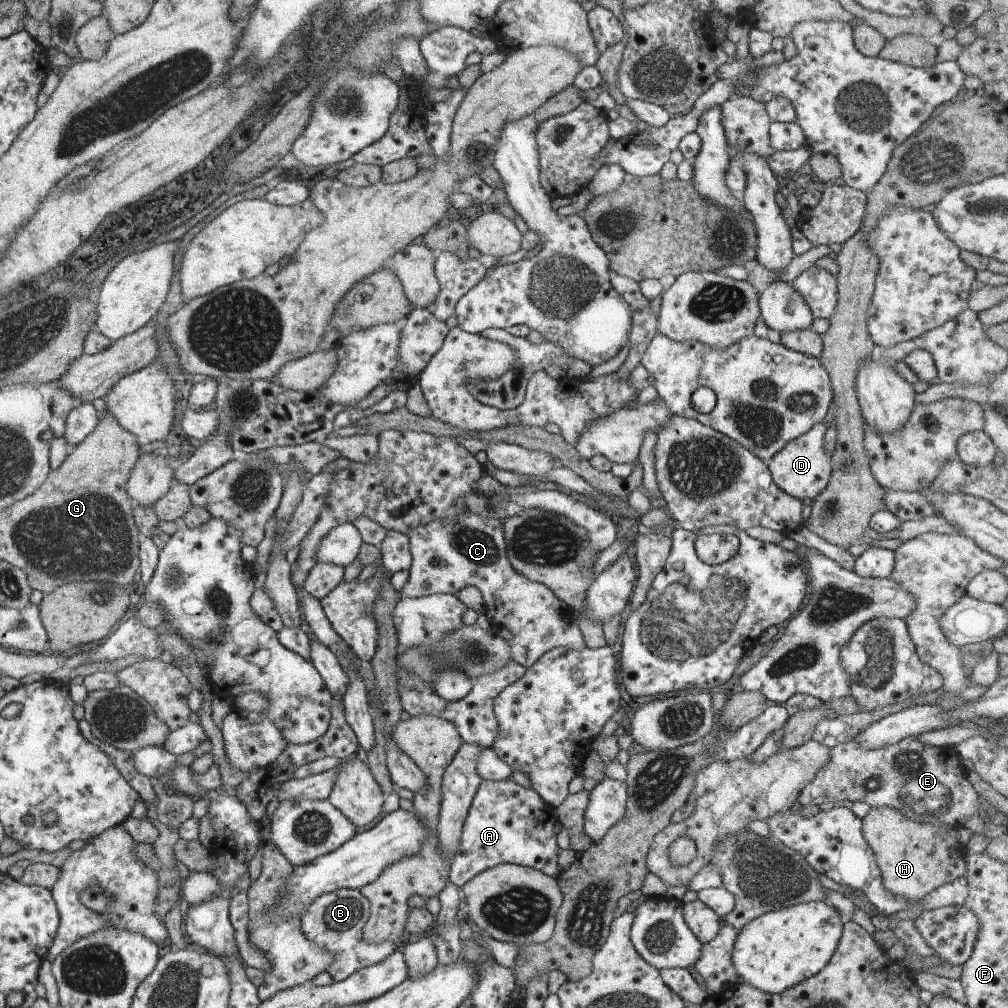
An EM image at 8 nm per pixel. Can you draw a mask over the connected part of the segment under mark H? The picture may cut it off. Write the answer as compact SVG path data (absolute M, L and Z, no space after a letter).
M883 806L883 807L871 807L870 812L866 814L863 818L863 833L864 838L868 841L868 844L871 846L873 853L875 854L878 866L881 870L883 885L886 889L890 892L893 892L896 896L904 897L908 901L920 900L925 894L928 894L930 891L937 889L940 885L952 882L957 878L965 876L967 872L967 862L966 862L966 845L962 844L959 841L959 831L960 827L954 825L948 825L946 822L943 821L936 821L933 822L918 822L918 820L912 820L912 816L906 815L905 809L898 809L892 808L891 806Z

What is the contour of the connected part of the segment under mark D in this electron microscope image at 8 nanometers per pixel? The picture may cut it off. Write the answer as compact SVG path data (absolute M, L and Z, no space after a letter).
M824 422L815 424L806 434L791 440L784 448L772 455L766 466L770 469L772 480L785 493L800 500L813 500L829 483L831 477L831 457L824 452Z

